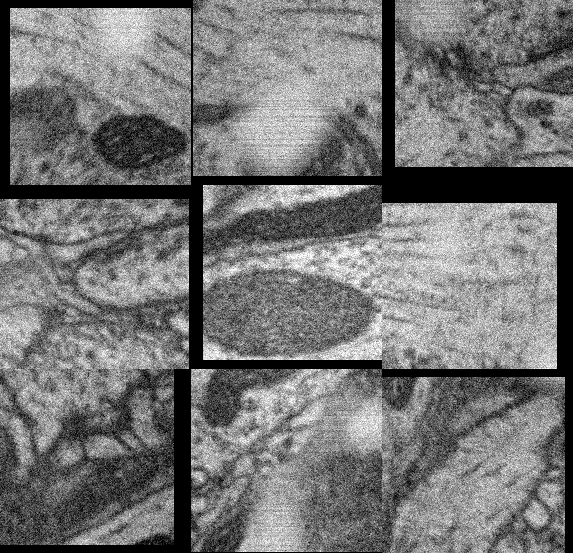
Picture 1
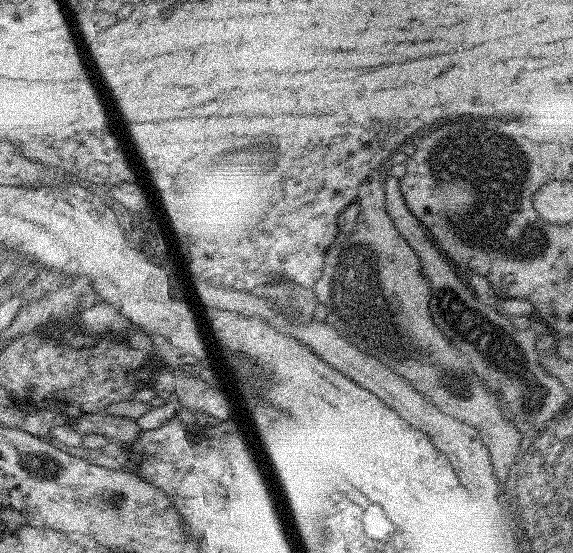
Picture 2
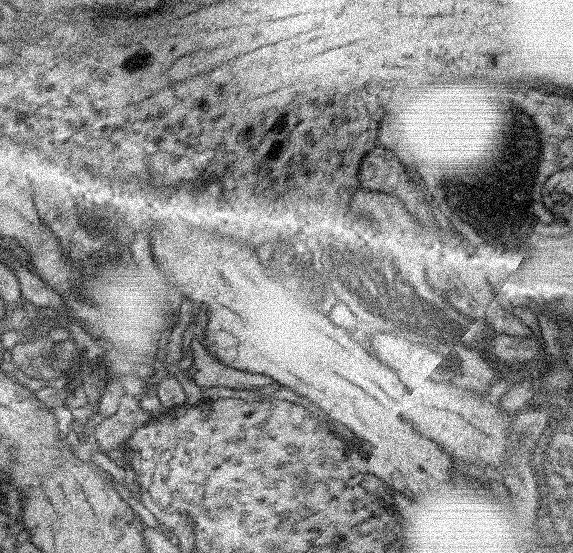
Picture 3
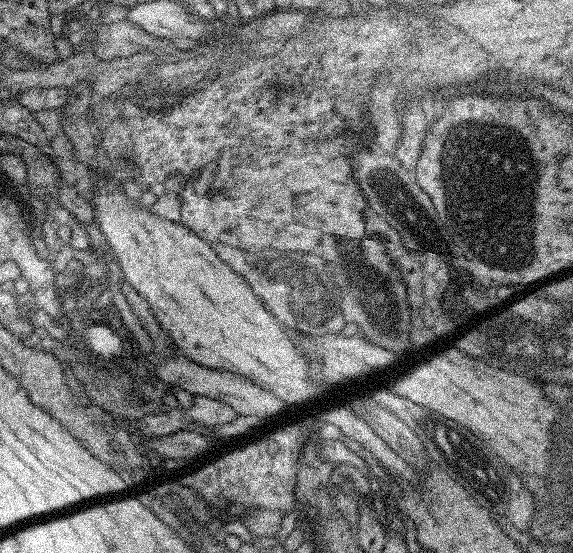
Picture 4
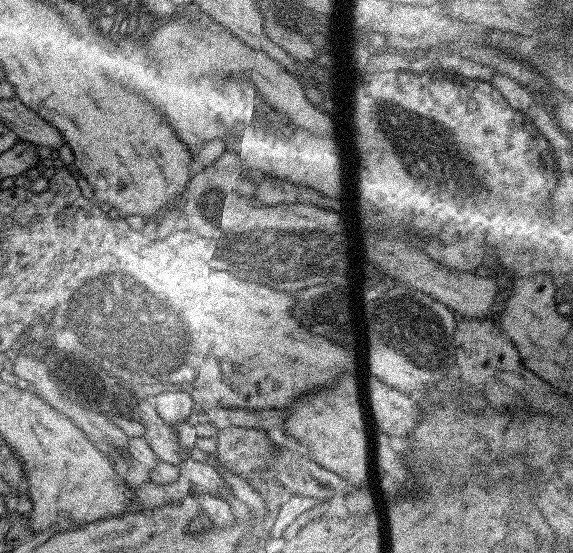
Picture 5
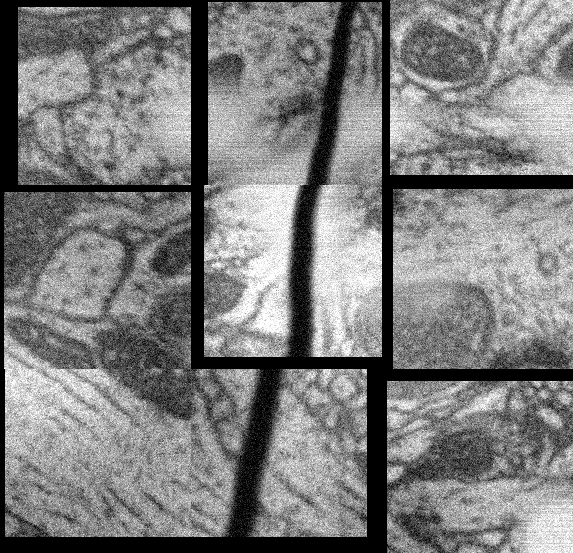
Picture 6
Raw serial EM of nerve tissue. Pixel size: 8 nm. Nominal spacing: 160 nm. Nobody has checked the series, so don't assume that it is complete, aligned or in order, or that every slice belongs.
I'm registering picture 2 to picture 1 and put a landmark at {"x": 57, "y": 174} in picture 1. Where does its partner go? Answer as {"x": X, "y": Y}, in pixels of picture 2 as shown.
{"x": 302, "y": 186}

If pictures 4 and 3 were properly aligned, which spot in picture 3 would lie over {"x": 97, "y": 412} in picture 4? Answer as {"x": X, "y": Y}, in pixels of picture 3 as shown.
{"x": 101, "y": 397}

